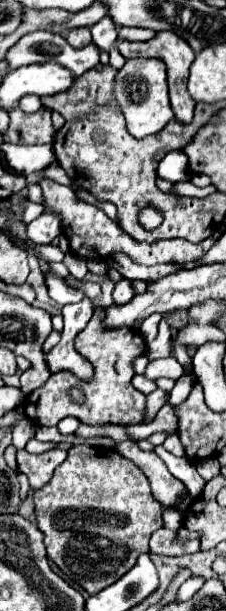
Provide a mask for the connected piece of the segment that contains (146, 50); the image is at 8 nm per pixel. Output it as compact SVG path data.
M159 31L151 41L143 41L143 43L117 41L117 47L119 47L119 51L121 51L121 55L125 59L155 57L155 59L165 61L170 103L173 111L175 111L175 119L181 119L181 123L189 123L193 119L193 109L195 109L195 101L187 91L187 75L189 75L189 67L191 67L191 63L195 59L195 53L189 47L189 43L185 43L185 39L181 39L179 35L173 35L173 31Z

